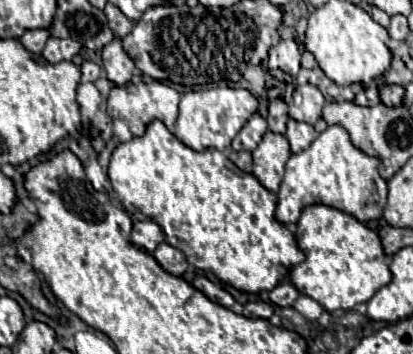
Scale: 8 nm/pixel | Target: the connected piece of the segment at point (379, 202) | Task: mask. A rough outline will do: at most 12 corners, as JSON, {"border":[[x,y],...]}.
{"border":[[342,126],[292,154],[276,220],[326,204],[378,220],[386,180]]}

